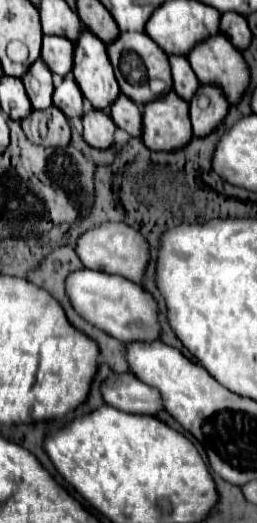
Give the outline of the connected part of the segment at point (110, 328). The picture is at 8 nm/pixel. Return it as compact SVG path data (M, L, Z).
M74 270L64 280L66 296L72 308L92 326L102 332L114 336L120 342L134 340L156 340L158 338L158 318L156 318L156 302L144 292L136 282L130 282L122 276L112 276L96 270Z

